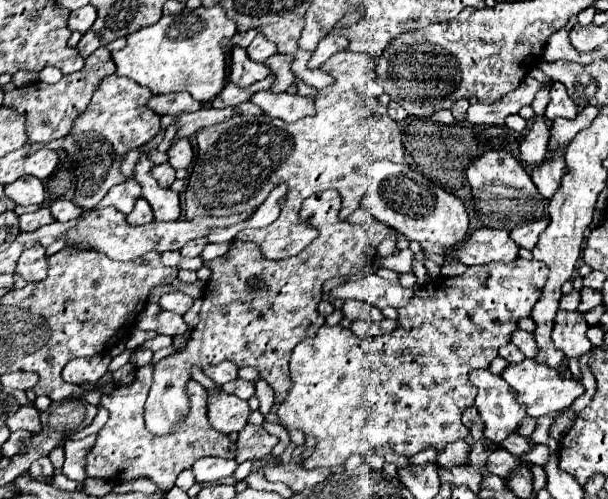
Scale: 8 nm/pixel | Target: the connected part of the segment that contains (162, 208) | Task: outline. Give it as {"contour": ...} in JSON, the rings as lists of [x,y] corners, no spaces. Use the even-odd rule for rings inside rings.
{"contour":[[[143,154],[141,160],[135,166],[135,180],[143,188],[143,198],[151,204],[153,216],[157,222],[171,222],[181,216],[181,206],[179,206],[179,194],[173,190],[163,190],[159,188],[153,178],[151,178],[151,168],[153,162]]]}

